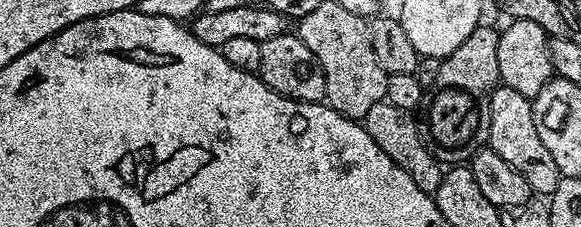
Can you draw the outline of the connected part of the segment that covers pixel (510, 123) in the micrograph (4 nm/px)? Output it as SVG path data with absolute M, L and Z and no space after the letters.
M502 86L496 87L490 97L490 148L497 154L501 154L501 158L505 158L505 162L509 162L509 166L513 166L513 170L517 170L517 174L522 174L525 177L525 182L529 182L532 193L543 198L551 197L557 190L561 177L557 170L557 162L553 162L549 150L537 135L537 126L533 126L531 100L517 94L517 90L509 90Z

